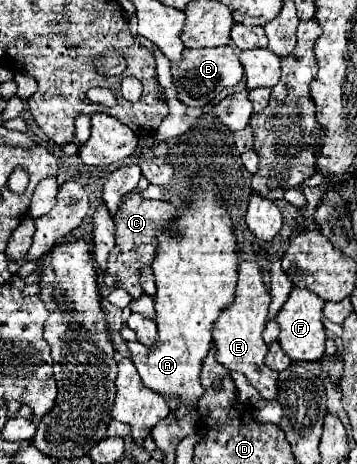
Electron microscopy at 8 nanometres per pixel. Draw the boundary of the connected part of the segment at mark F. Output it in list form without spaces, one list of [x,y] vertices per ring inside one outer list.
[[[298,286],[292,288],[290,298],[286,300],[286,304],[282,306],[282,310],[276,316],[276,322],[280,326],[278,342],[288,358],[292,358],[296,362],[302,362],[302,360],[314,362],[314,360],[322,358],[324,342],[326,342],[326,332],[322,326],[322,308],[324,308],[324,302],[316,294],[312,294],[310,290],[298,288]]]

